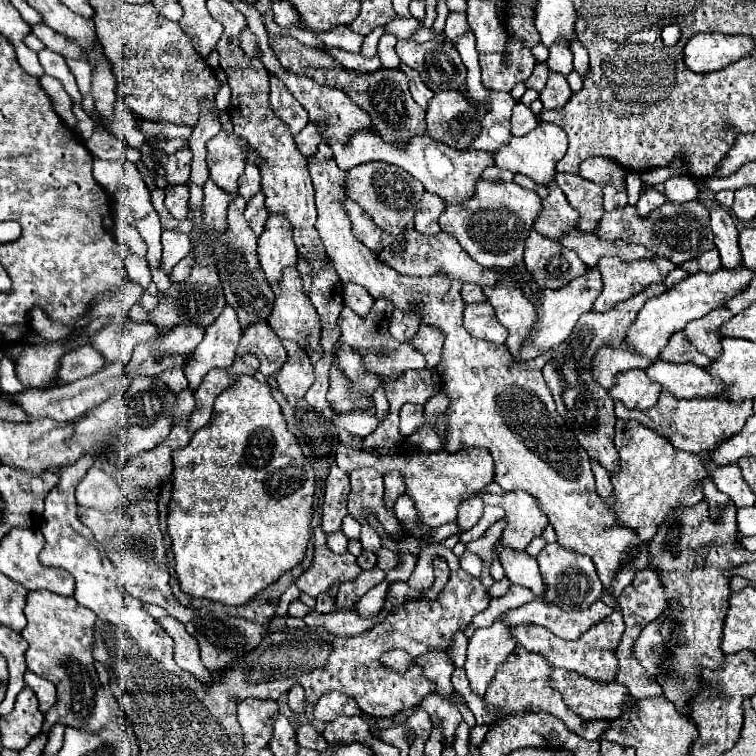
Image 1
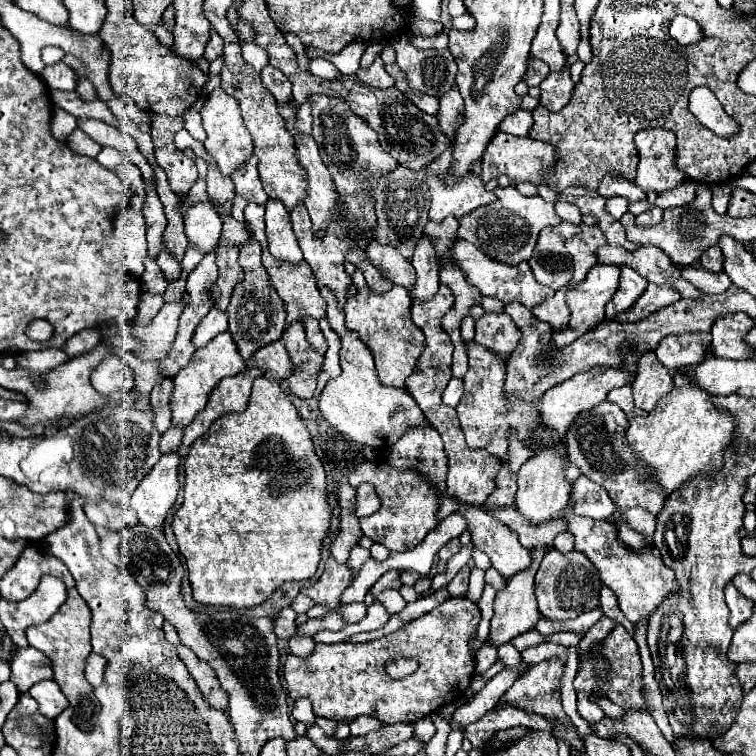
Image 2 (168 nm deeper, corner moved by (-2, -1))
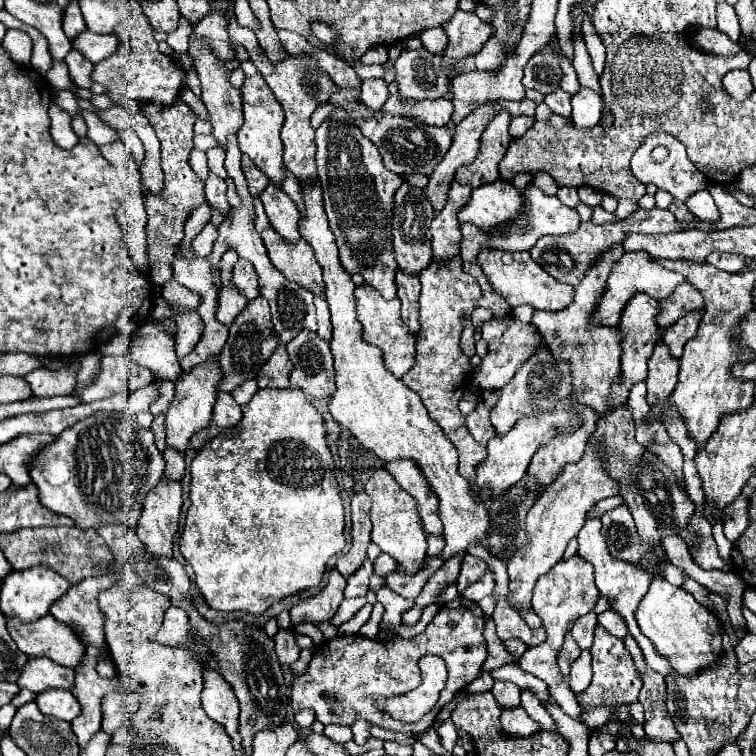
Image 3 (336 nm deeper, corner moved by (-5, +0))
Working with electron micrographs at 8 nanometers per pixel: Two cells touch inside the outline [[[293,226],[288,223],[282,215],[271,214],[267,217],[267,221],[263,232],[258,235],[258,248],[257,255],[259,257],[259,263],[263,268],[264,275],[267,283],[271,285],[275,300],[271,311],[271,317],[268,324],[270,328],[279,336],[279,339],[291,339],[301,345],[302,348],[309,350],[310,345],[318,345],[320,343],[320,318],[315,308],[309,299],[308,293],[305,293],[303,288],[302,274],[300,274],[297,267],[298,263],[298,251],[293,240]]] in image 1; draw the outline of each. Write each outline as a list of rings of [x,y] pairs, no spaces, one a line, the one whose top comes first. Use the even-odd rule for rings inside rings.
[[[271,214],[267,217],[263,232],[258,235],[257,255],[270,285],[281,280],[285,268],[297,267],[299,253],[292,228],[282,215]]]
[[[285,268],[281,275],[281,280],[276,284],[272,284],[271,288],[275,300],[268,324],[277,336],[279,336],[279,339],[294,340],[306,350],[309,350],[310,345],[318,345],[321,334],[320,318],[309,299],[308,293],[304,291],[302,274],[300,274],[298,268]]]

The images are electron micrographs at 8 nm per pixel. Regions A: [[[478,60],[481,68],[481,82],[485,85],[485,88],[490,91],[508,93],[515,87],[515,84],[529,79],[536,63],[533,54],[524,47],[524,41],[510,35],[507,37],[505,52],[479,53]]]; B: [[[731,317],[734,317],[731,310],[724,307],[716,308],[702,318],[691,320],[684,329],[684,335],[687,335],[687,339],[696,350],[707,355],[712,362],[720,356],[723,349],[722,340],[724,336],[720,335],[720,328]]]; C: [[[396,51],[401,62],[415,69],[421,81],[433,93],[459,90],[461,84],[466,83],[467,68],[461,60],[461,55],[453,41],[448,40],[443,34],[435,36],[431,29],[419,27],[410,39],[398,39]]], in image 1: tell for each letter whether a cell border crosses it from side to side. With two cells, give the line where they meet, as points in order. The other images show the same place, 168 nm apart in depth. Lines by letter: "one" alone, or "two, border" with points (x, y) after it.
A: one
B: one
C: two, border (446, 37), (440, 40), (433, 38), (423, 42), (410, 38)

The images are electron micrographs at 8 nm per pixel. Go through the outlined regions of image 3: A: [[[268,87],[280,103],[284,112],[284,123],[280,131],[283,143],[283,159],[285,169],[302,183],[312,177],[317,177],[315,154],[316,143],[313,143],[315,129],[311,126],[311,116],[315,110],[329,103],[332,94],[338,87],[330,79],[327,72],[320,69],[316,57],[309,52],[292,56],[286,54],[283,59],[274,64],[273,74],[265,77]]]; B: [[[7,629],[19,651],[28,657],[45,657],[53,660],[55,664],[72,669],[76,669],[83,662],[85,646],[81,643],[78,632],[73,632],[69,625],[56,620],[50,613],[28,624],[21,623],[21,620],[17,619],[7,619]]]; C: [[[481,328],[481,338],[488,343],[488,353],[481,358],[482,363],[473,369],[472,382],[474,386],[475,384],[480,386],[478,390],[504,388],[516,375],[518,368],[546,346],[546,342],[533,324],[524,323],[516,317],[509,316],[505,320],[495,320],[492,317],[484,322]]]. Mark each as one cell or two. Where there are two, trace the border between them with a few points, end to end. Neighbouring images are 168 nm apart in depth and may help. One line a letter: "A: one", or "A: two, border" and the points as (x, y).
A: one
B: one
C: one

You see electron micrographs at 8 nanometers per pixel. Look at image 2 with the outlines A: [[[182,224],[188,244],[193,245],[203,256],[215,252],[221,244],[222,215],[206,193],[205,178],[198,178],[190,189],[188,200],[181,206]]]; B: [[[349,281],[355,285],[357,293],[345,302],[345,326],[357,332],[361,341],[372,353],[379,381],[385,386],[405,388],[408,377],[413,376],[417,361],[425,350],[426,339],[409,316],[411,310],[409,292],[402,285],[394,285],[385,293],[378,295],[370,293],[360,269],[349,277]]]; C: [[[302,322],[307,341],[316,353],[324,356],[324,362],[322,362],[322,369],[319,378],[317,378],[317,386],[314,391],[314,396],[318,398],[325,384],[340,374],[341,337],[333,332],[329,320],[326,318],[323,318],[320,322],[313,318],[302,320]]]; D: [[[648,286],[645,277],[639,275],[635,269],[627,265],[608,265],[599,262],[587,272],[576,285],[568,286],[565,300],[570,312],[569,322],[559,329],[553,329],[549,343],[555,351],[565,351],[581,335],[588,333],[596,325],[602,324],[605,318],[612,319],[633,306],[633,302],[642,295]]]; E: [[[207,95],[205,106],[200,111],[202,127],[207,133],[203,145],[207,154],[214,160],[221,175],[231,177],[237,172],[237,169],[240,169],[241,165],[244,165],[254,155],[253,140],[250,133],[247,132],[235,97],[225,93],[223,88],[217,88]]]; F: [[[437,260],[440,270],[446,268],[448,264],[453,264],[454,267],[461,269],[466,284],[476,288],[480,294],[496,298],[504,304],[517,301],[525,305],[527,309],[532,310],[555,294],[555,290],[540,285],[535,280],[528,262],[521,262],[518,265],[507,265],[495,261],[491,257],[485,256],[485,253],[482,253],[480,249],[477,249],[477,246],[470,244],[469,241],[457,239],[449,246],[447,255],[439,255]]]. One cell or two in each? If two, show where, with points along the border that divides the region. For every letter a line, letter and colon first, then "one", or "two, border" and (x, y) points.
A: two, border (208, 200), (194, 201), (181, 213)
B: one
C: two, border (320, 322), (318, 325), (327, 346), (324, 355)
D: two, border (619, 266), (619, 278), (616, 289), (604, 305), (606, 317)
E: one
F: one

